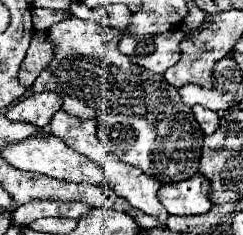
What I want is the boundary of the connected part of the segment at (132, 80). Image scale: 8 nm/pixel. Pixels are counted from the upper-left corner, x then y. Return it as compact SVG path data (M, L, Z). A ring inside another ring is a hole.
M69 17L53 25L47 37L55 55L31 89L35 93L53 91L63 97L65 111L79 119L93 119L101 143L107 143L121 161L139 167L163 185L157 197L169 215L207 213L211 209L207 199L209 179L195 175L203 133L191 107L181 101L179 91L163 75L137 67L117 49L119 29L105 29L95 21Z

